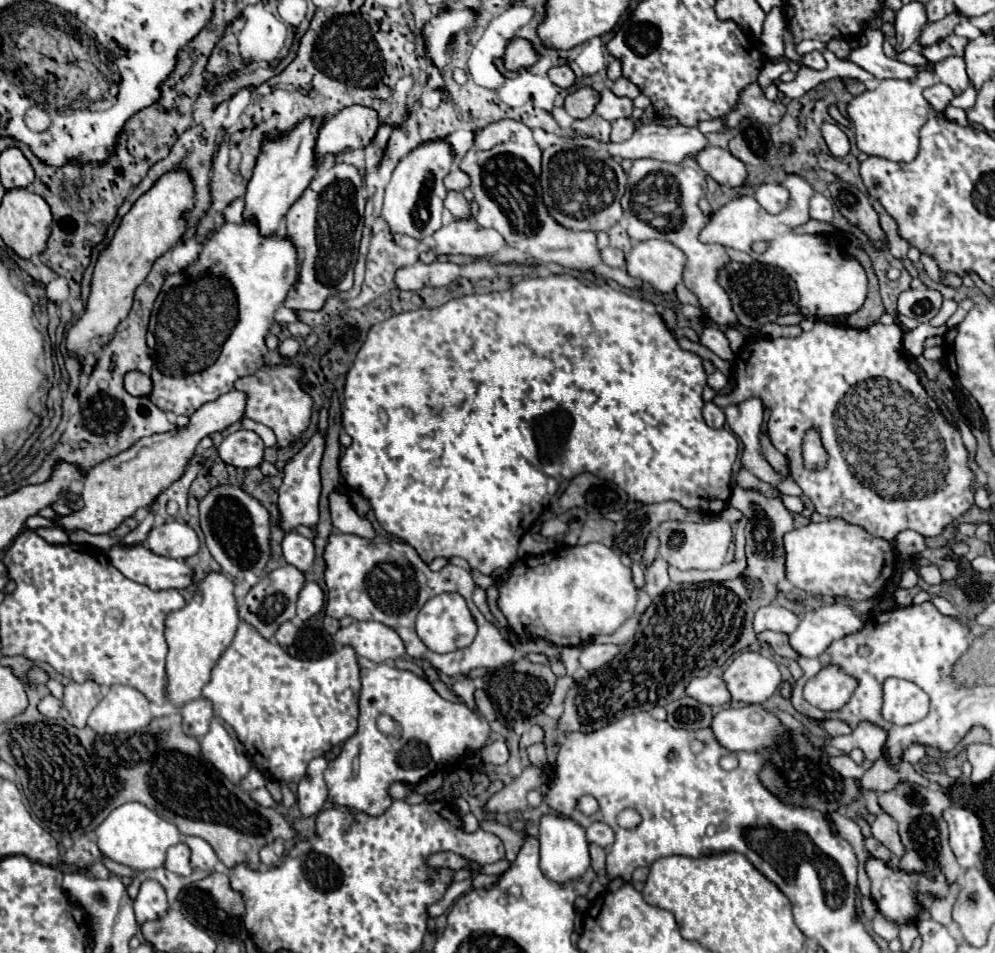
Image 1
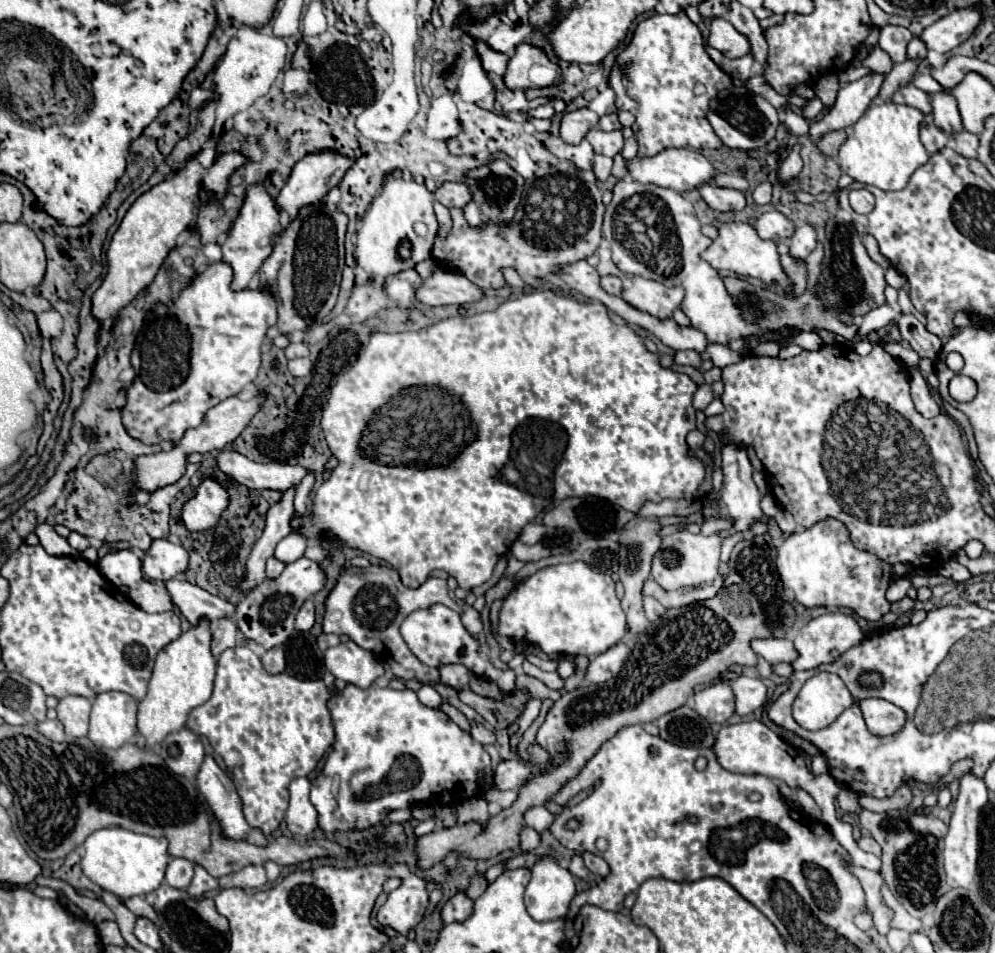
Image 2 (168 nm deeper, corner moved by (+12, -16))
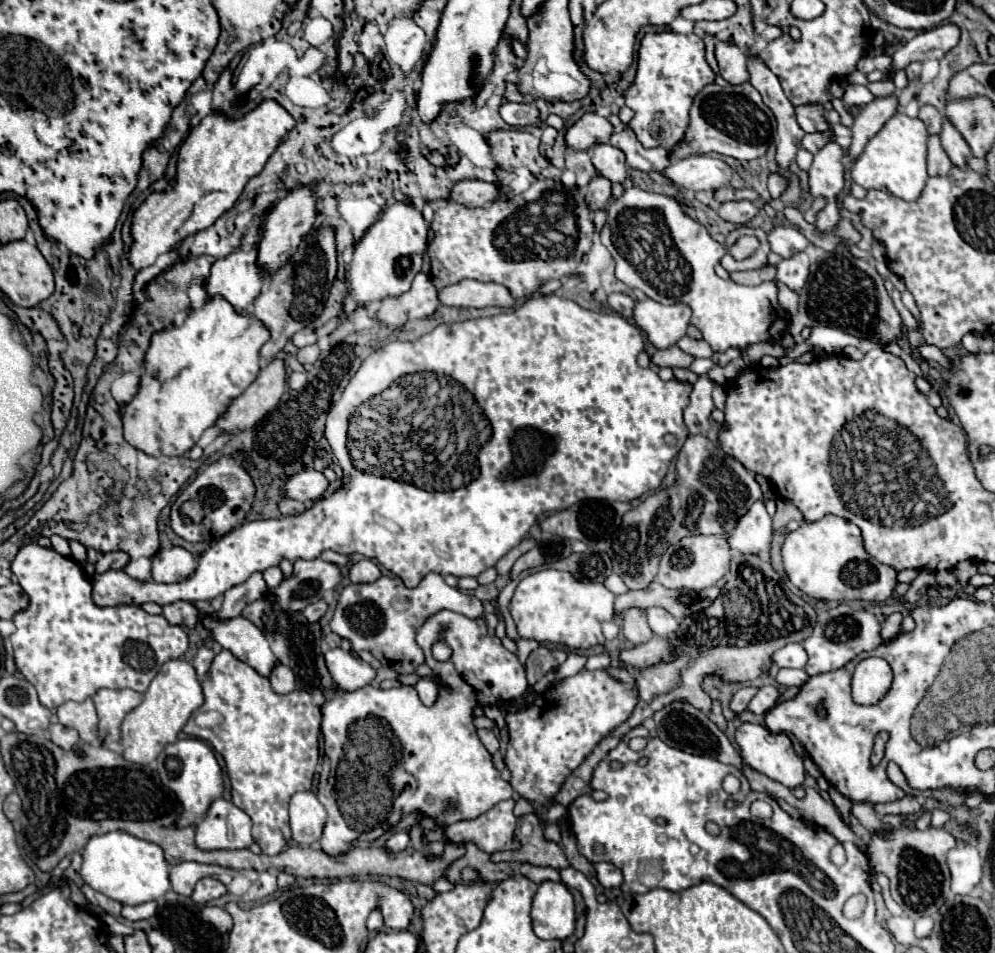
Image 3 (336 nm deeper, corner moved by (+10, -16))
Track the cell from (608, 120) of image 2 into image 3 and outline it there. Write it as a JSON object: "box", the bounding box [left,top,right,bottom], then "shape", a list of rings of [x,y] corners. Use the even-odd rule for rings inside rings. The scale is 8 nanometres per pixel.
{"box":[609,126,673,172],"shape":[[[623,126],[621,130],[615,130],[609,144],[621,148],[627,156],[627,164],[641,172],[649,172],[649,170],[661,172],[665,166],[671,164],[671,152],[673,152],[671,148],[659,146],[659,148],[645,150],[641,146],[641,142],[637,140],[637,136],[633,136],[633,132],[629,132],[627,126]]]}

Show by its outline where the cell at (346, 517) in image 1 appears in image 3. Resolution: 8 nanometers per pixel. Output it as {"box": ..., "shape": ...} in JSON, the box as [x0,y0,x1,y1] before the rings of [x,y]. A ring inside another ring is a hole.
{"box":[349,560,381,582],"shape":[[[361,560],[361,562],[355,562],[349,570],[349,578],[351,582],[373,582],[381,576],[379,568],[371,562],[371,560]]]}

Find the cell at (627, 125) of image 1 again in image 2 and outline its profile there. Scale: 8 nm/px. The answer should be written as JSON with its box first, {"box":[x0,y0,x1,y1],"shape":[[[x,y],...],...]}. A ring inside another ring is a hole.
{"box":[593,156,613,182],"shape":[[[595,156],[593,158],[593,174],[595,174],[597,182],[605,182],[609,178],[611,166],[613,166],[613,160],[607,156]]]}

